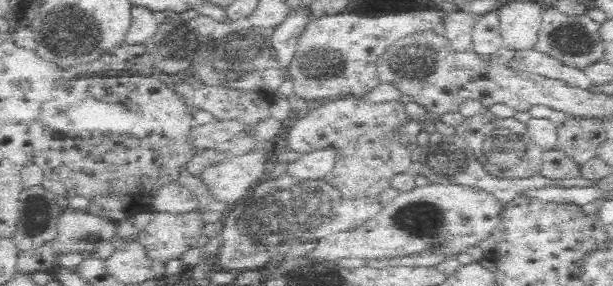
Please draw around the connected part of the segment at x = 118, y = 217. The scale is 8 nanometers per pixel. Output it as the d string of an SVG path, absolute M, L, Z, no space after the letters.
M83 73L75 74L75 76L81 76L81 80L71 80L71 82L64 82L63 86L56 86L53 89L53 98L49 99L49 102L43 106L43 112L39 114L39 118L33 122L31 128L31 146L32 148L32 160L37 166L41 168L47 168L51 170L51 174L56 172L58 176L57 181L63 182L65 190L69 194L77 196L93 196L93 198L87 198L90 204L87 212L95 216L109 219L110 221L118 224L122 220L130 219L141 213L151 213L153 200L155 200L157 192L161 190L162 186L173 184L173 182L179 182L179 176L181 172L185 170L187 163L197 154L197 148L194 140L192 139L192 130L195 125L195 113L194 108L189 108L187 100L173 92L171 88L167 88L159 78L155 76L113 76L113 78L101 78L101 76L85 76Z

